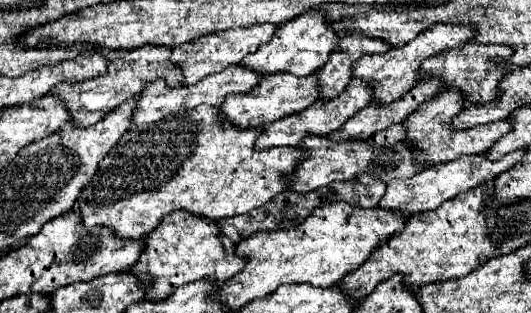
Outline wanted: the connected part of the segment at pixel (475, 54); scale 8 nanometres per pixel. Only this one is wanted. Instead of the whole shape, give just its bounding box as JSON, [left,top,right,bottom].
[421,42,513,104]

